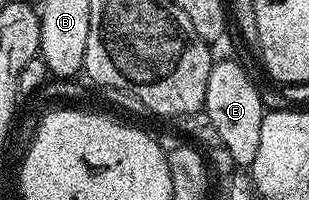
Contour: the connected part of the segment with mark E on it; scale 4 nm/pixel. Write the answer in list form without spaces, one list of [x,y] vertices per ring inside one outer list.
[[[217,61],[210,72],[210,80],[206,80],[206,96],[204,97],[203,113],[208,114],[210,121],[221,137],[223,152],[229,154],[240,168],[251,167],[254,155],[258,152],[258,139],[262,132],[262,120],[266,113],[266,105],[260,99],[260,90],[252,83],[252,78],[236,62]]]

